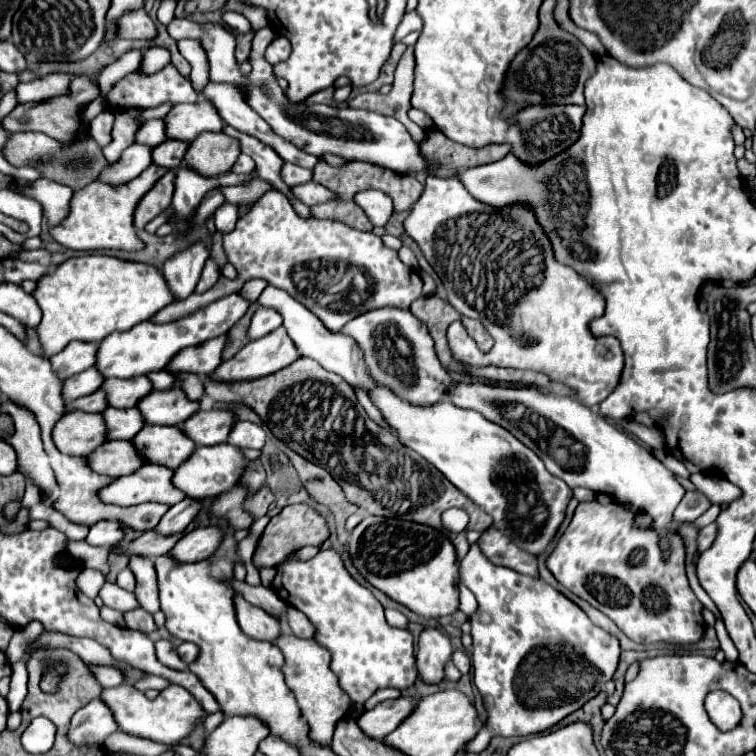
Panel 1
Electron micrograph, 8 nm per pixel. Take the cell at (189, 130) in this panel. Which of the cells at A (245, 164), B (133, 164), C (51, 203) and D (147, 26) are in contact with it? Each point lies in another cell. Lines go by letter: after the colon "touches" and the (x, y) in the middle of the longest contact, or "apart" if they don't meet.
A: apart
B: apart
C: apart
D: apart

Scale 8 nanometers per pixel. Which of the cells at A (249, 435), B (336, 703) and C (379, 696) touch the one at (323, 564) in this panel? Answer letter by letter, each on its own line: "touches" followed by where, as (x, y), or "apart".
A: apart
B: touches (331, 669)
C: touches (382, 687)

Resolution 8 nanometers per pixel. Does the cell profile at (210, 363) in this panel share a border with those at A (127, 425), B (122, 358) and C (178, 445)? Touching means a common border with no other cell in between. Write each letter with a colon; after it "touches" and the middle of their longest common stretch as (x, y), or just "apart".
A: apart
B: touches (193, 346)
C: apart

